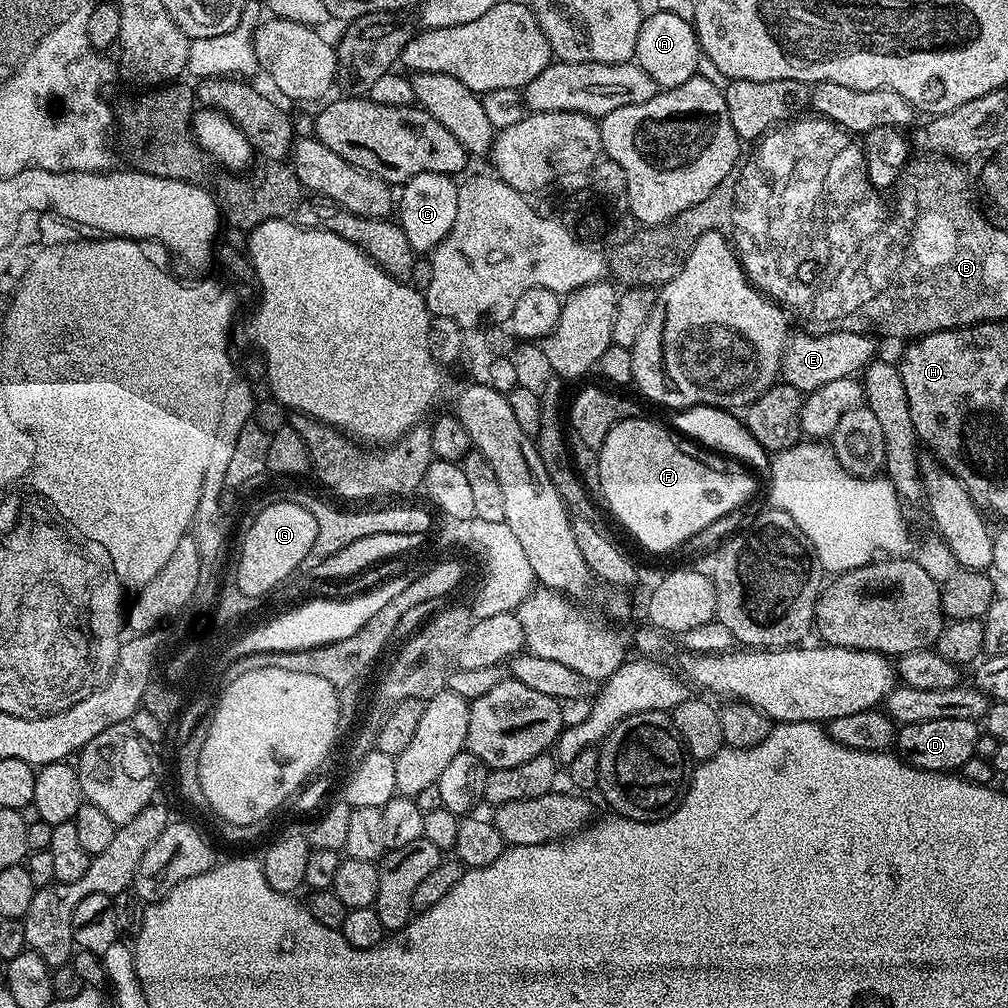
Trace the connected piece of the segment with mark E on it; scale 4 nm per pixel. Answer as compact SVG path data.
M835 330L821 332L824 332L821 336L793 335L784 349L784 359L780 362L783 383L794 386L801 394L818 390L818 386L826 386L826 382L838 382L838 378L863 373L877 355L871 335Z

